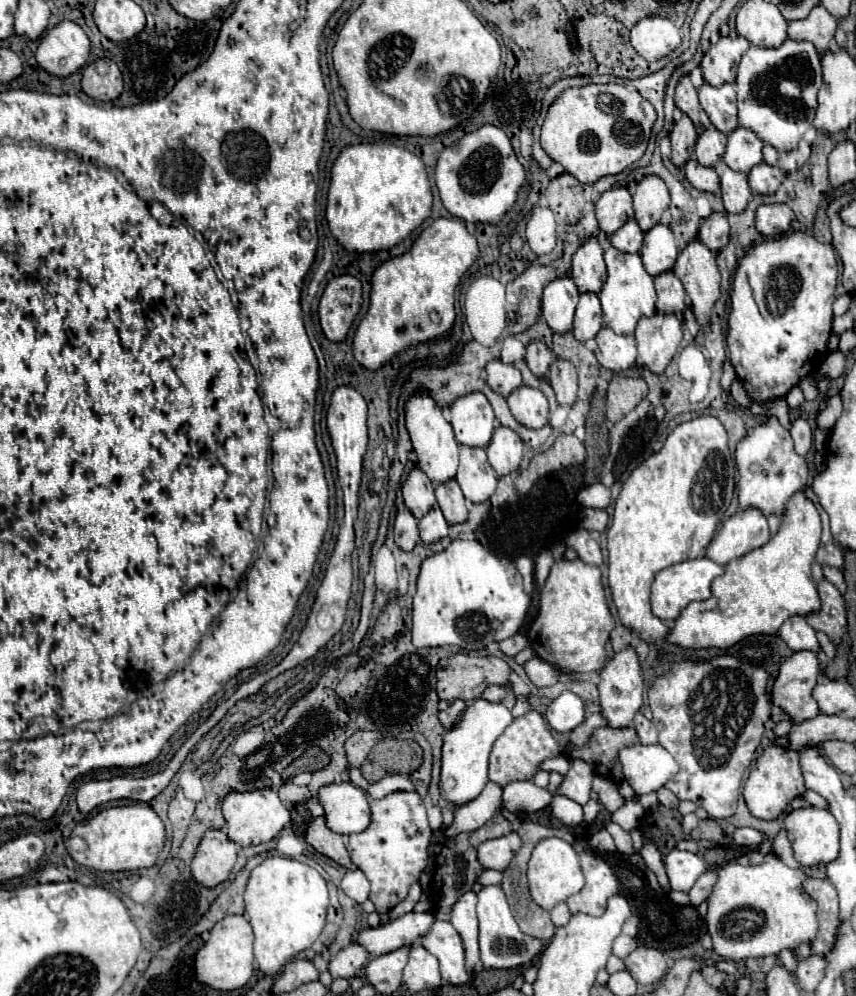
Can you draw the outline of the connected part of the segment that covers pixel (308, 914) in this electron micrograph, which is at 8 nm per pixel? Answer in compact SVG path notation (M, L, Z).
M273 856L253 868L245 888L245 916L255 934L259 970L275 976L295 954L309 948L323 930L329 894L321 874L293 858Z

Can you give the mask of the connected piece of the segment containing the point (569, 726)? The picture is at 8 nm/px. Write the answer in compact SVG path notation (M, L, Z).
M563 692L559 698L555 698L547 706L545 720L549 722L551 730L555 730L559 734L575 730L585 720L581 698L575 696L573 692Z

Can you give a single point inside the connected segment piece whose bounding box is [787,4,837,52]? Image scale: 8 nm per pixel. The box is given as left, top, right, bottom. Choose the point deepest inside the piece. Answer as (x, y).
(819, 27)

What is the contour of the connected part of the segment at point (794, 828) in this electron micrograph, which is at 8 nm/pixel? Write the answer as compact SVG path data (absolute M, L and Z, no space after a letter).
M799 808L783 818L795 860L803 866L829 864L839 856L839 824L829 810Z

